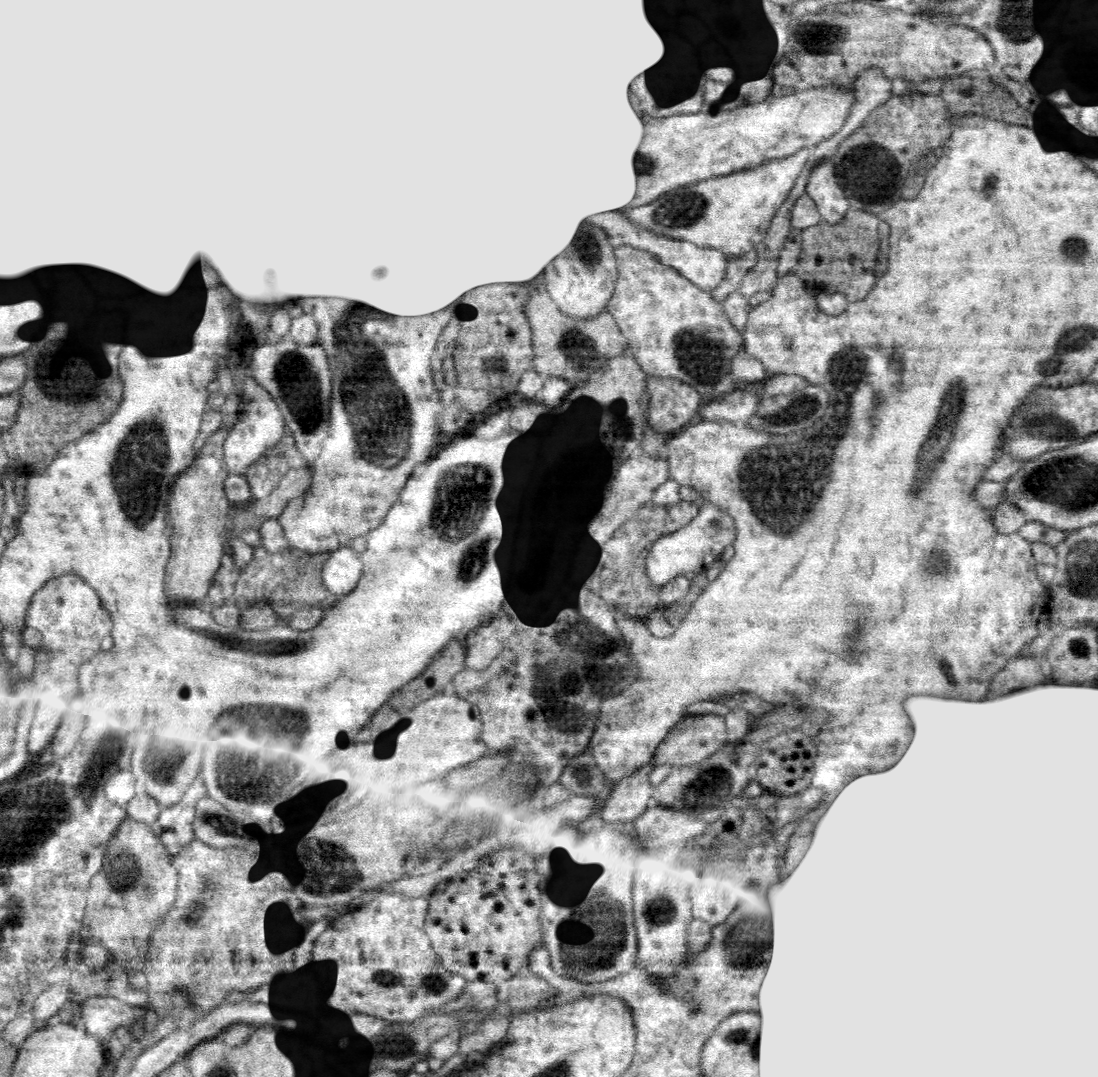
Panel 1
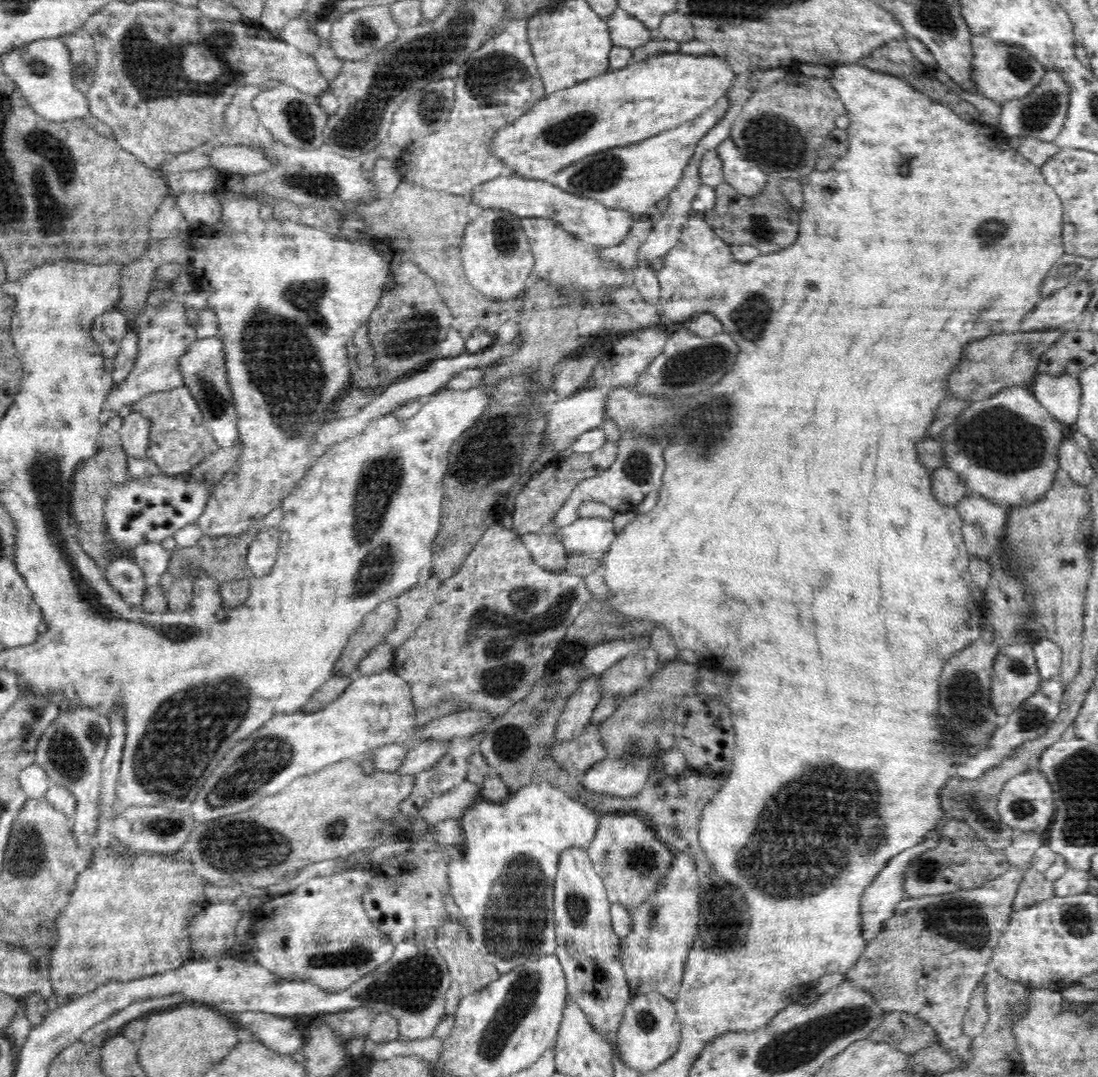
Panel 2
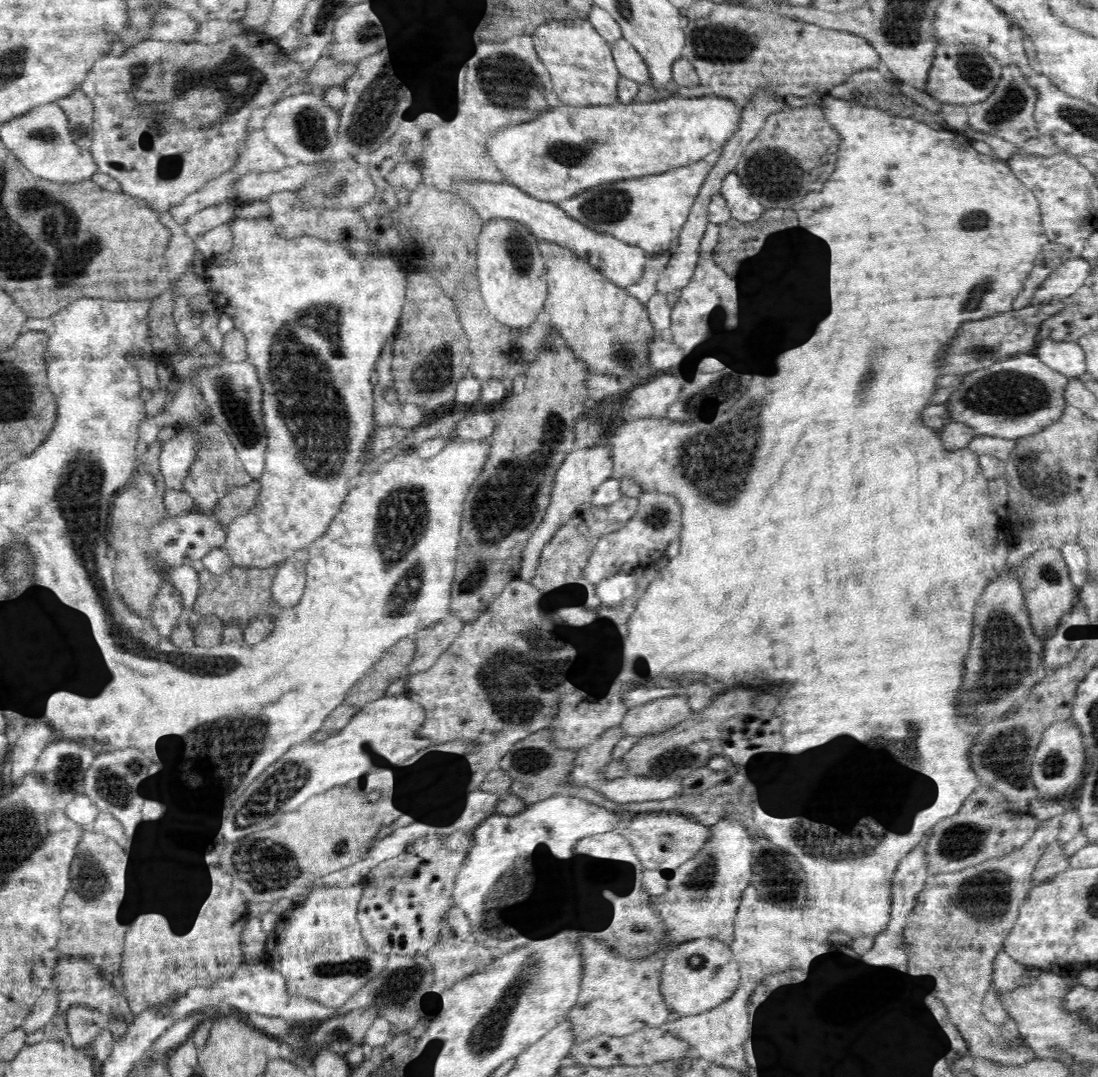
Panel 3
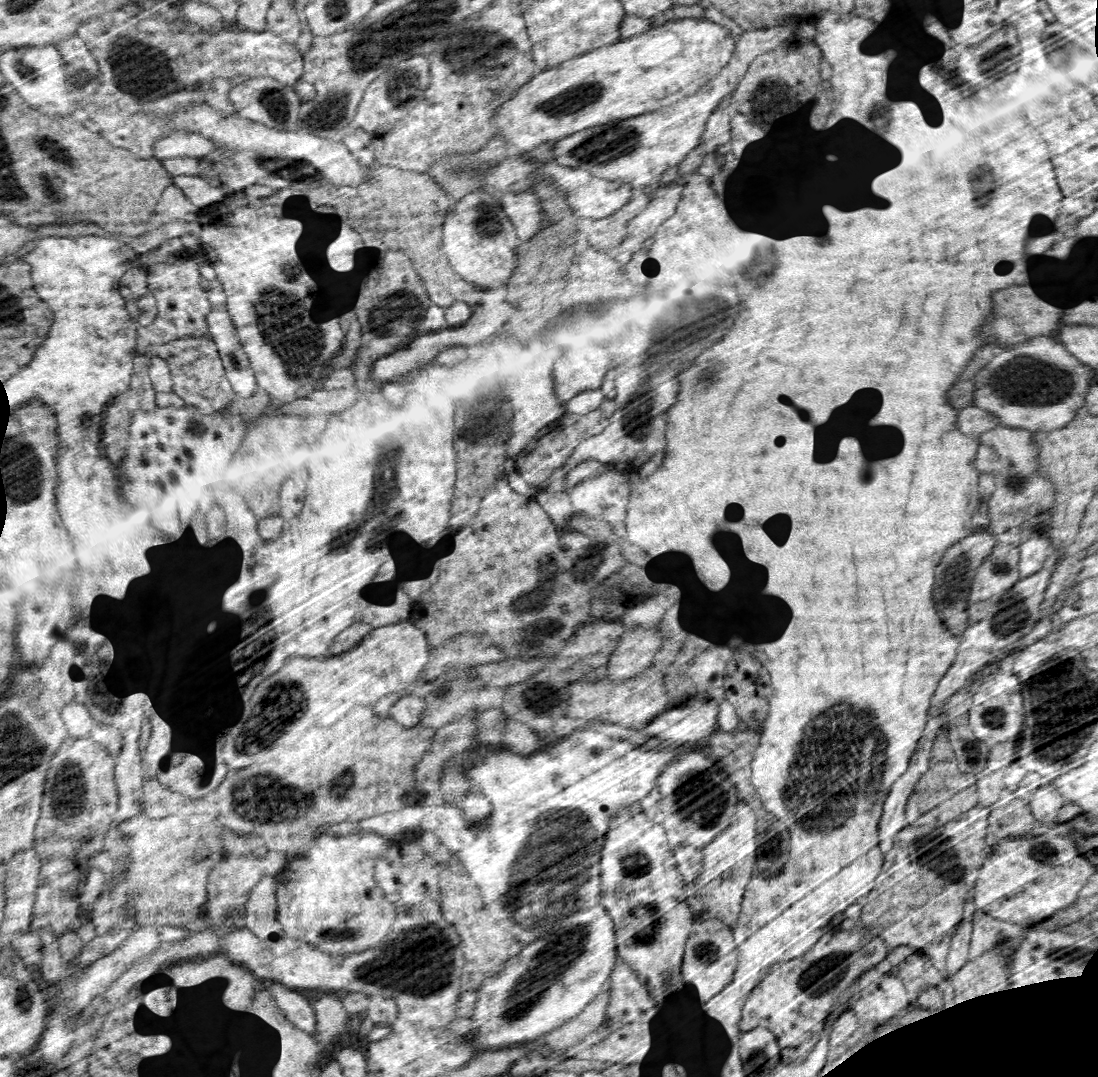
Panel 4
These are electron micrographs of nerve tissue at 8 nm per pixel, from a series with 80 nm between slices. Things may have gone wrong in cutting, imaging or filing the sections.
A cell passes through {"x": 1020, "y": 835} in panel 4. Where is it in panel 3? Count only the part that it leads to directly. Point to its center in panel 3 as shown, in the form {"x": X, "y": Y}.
{"x": 1054, "y": 861}

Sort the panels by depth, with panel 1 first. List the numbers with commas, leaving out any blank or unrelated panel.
1, 3, 2, 4

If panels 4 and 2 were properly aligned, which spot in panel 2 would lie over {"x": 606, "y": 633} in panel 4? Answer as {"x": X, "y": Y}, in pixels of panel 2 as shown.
{"x": 567, "y": 675}

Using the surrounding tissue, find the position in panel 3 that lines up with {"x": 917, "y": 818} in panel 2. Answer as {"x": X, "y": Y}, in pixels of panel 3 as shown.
{"x": 953, "y": 782}

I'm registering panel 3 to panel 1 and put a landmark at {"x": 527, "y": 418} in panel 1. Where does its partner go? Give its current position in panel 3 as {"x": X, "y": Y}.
{"x": 466, "y": 429}

